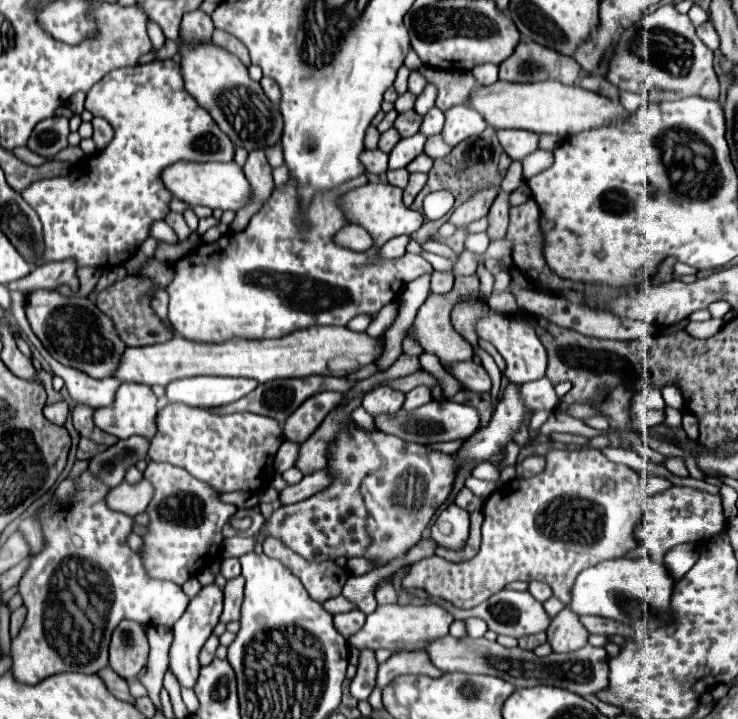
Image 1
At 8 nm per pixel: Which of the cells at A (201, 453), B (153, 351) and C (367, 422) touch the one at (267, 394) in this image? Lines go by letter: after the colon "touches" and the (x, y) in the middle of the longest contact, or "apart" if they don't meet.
A: touches (246, 411)
B: touches (303, 377)
C: apart

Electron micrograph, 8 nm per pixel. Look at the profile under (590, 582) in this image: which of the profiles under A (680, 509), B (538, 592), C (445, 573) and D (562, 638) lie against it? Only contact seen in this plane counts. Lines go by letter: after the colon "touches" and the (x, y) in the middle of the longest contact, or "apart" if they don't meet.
A: touches (654, 559)
B: apart
C: touches (589, 567)
D: touches (573, 611)

